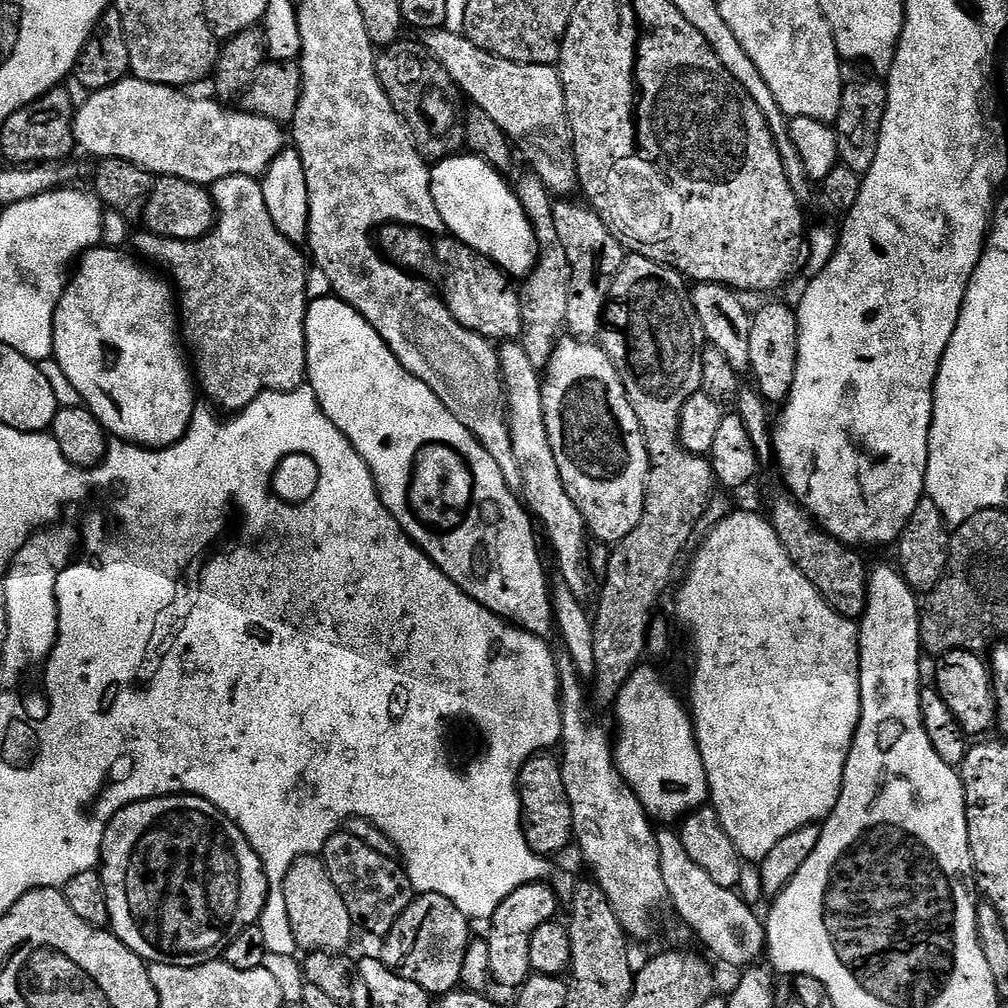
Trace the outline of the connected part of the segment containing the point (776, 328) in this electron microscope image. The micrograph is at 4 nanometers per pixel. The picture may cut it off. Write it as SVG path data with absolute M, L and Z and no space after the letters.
M764 302L755 310L750 326L750 360L750 376L756 379L754 384L760 395L769 405L783 405L794 386L794 374L798 366L798 322L796 321L796 308L793 305Z

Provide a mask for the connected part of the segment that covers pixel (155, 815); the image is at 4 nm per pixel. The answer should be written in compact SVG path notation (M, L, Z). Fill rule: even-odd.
M156 796L152 800L139 800L130 806L126 806L108 824L108 829L102 842L100 851L100 863L98 871L102 882L106 886L106 902L110 906L110 918L108 919L111 931L122 941L134 954L138 954L149 965L169 964L170 966L198 966L211 960L223 957L224 951L230 946L230 942L236 937L238 924L240 928L249 928L257 923L264 909L268 883L264 867L259 854L250 846L250 842L238 830L226 814L222 814L210 802L206 802L202 796Z

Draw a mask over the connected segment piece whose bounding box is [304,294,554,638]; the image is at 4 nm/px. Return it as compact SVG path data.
M329 295L309 303L304 333L308 343L307 383L314 390L326 418L358 450L362 462L372 472L380 501L400 524L400 529L433 560L474 602L502 620L541 638L554 632L554 605L550 579L544 573L544 560L536 545L533 517L521 497L502 478L498 462L442 406L438 394L426 386L386 346L386 342L345 300Z

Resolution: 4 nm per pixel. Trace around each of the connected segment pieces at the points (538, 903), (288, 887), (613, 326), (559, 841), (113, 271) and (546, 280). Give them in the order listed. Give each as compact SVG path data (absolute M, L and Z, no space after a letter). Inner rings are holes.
M537 882L518 886L518 890L514 890L514 894L510 894L510 898L506 898L500 903L498 910L494 910L487 925L486 939L490 946L492 979L497 985L505 984L516 990L533 975L530 938L534 938L534 930L538 930L538 926L553 923L557 919L556 904L558 905L558 897L551 883Z
M319 855L303 856L290 866L284 883L286 910L290 914L290 930L294 930L297 949L305 953L330 952L340 954L352 940L354 925L342 894L338 894L323 859Z
M628 254L624 257L624 265L614 278L614 286L610 286L608 304L604 307L604 322L598 337L605 354L614 362L622 382L626 386L626 394L630 398L630 406L634 406L634 414L638 414L638 422L642 426L642 434L646 438L646 450L652 463L648 471L648 485L642 518L638 518L638 526L626 538L611 549L609 566L602 573L604 593L600 596L600 605L594 608L594 666L596 673L590 682L590 688L596 691L596 700L600 704L615 705L620 697L622 686L632 677L633 672L641 667L643 656L648 647L648 632L657 615L656 607L672 580L672 571L684 552L684 547L692 540L708 503L712 500L714 477L712 466L707 455L699 456L685 448L680 439L680 413L686 402L694 398L694 394L702 389L702 354L706 344L702 322L698 322L698 314L694 310L692 293L685 277L668 268L664 264L654 262L645 256Z
M551 751L536 753L525 762L520 771L520 818L524 826L524 837L537 856L556 858L573 843L572 807L566 794L566 782L562 782L561 757L551 756Z
M104 247L89 248L87 252L79 257L78 267L75 269L74 275L69 279L68 287L64 289L62 298L58 302L54 314L54 346L52 347L54 364L57 364L64 371L64 376L72 383L73 390L84 399L81 400L83 407L89 408L96 415L98 422L109 437L126 444L139 444L142 448L171 448L188 433L192 415L196 413L198 407L198 401L196 401L198 388L194 383L194 372L190 367L190 360L186 355L181 333L178 331L178 304L174 299L173 289L169 285L168 289L151 272L151 270L153 271L151 267L145 266L135 255L132 255L133 257L127 256L126 253L119 252L116 248Z
M531 170L525 171L520 181L515 181L514 191L520 199L522 210L536 232L538 255L532 273L523 277L519 285L522 302L522 334L519 343L526 350L531 364L535 368L547 369L554 354L556 344L562 339L566 328L566 309L570 299L570 258L562 247L562 238L558 238L558 226L554 226L553 193ZM561 331L561 332L560 332Z

